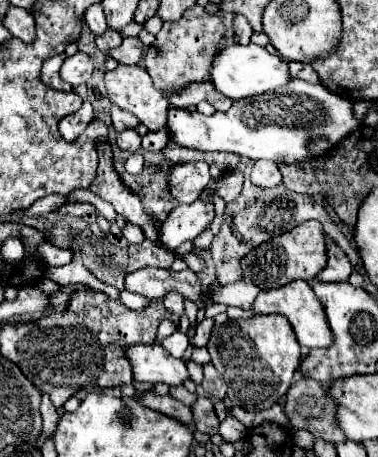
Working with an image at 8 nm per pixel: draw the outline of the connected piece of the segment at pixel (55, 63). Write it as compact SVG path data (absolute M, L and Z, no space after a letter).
M55 55L55 57L47 59L47 61L43 63L43 69L41 69L41 79L43 79L45 85L49 85L49 87L53 87L53 89L69 93L69 91L73 91L73 87L67 85L67 83L59 77L59 67L61 67L63 59L65 59L65 55Z

